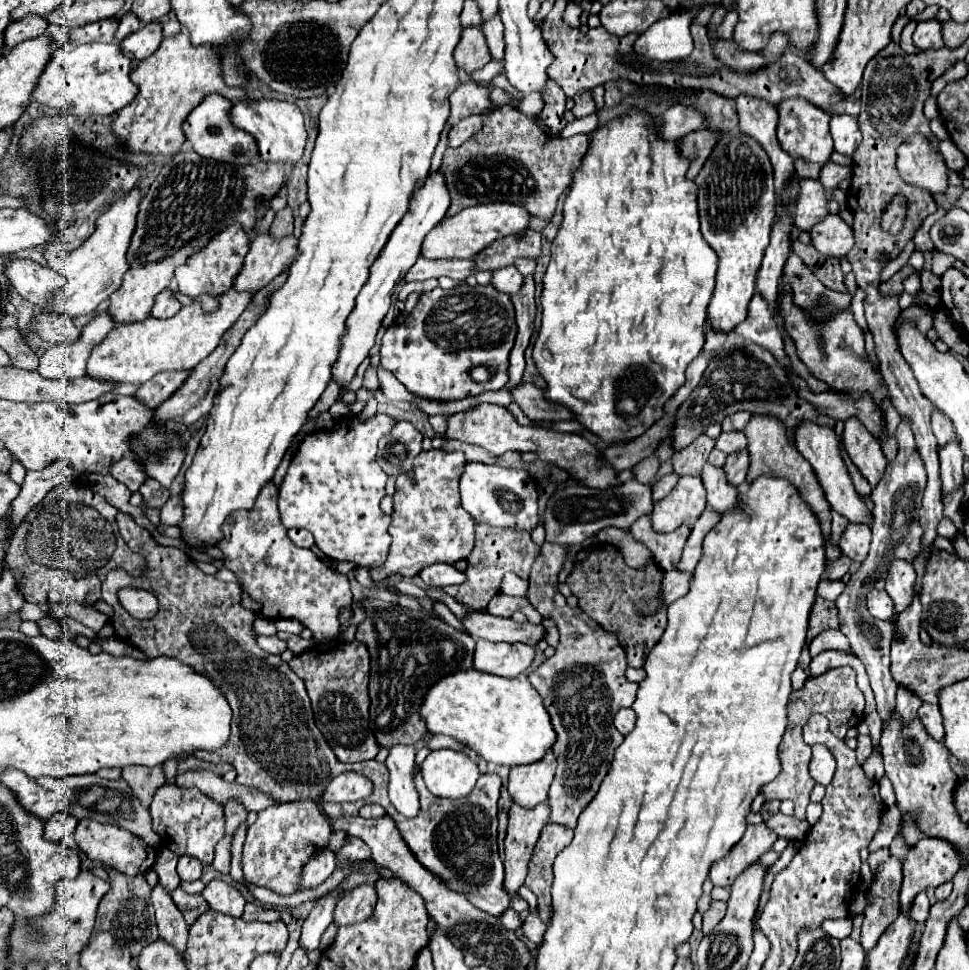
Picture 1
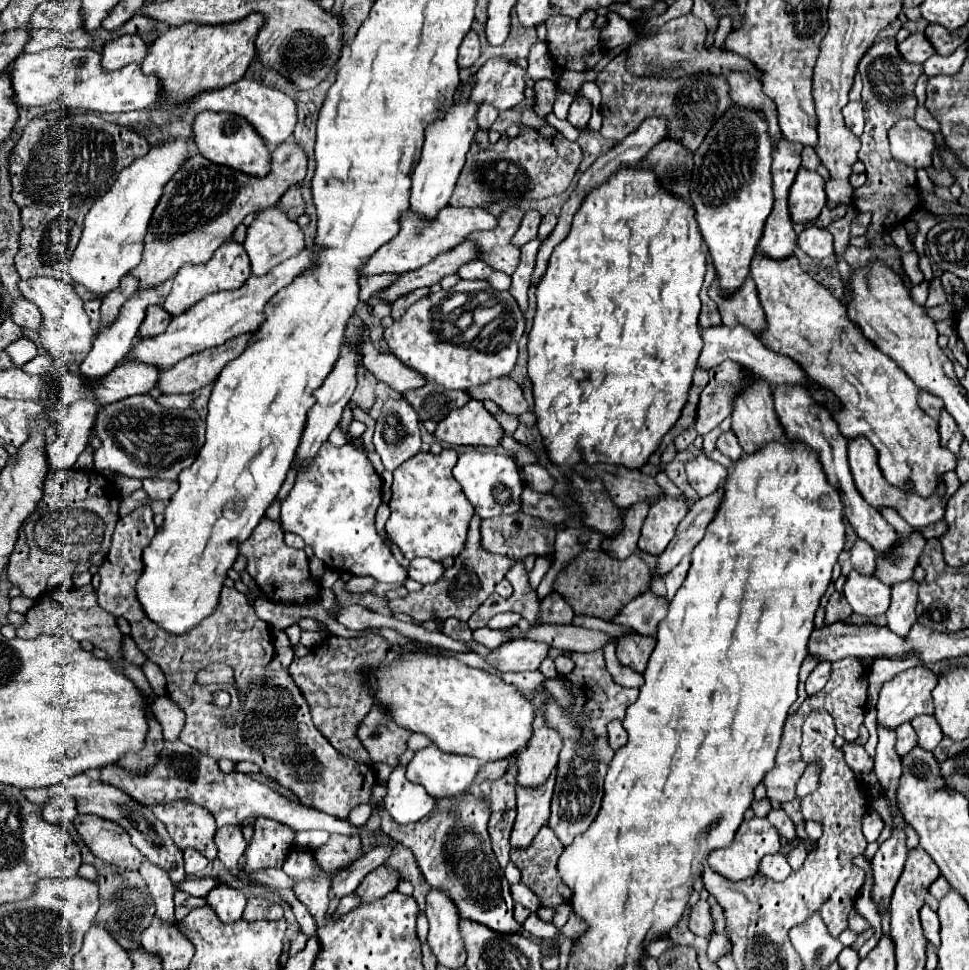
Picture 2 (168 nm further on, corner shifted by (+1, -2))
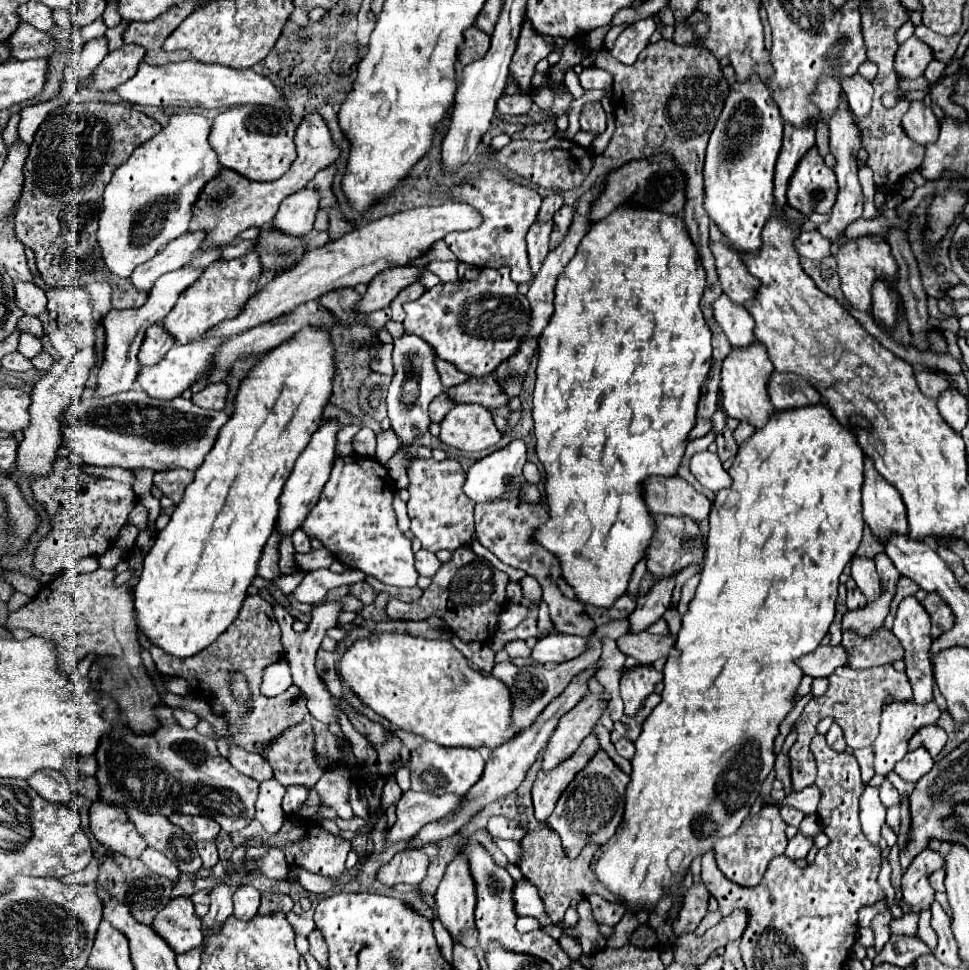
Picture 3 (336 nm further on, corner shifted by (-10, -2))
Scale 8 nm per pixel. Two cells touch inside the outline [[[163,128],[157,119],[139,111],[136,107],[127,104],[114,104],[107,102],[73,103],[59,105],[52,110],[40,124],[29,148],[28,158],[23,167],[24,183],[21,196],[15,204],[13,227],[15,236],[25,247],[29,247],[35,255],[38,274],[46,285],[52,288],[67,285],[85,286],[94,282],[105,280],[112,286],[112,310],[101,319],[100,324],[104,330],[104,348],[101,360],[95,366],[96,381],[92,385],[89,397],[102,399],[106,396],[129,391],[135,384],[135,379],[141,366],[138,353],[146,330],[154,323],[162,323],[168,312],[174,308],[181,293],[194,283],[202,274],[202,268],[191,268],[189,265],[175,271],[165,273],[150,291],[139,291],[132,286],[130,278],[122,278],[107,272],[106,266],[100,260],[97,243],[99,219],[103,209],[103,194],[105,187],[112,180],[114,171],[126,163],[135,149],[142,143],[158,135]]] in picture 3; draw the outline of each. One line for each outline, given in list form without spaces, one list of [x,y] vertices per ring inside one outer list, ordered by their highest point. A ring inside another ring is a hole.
[[[107,102],[62,104],[52,110],[40,124],[23,167],[24,183],[21,196],[15,204],[16,213],[12,224],[15,236],[34,252],[38,274],[46,285],[52,288],[67,285],[84,287],[105,280],[112,286],[113,309],[135,308],[144,304],[147,291],[136,290],[130,278],[107,272],[100,260],[97,231],[103,209],[103,194],[114,171],[130,159],[136,148],[158,135],[162,129],[157,119],[149,117],[136,107]]]
[[[189,265],[181,267],[175,271],[165,273],[148,291],[144,304],[135,308],[113,309],[101,319],[100,324],[104,330],[104,348],[101,353],[101,360],[95,366],[96,381],[92,385],[89,397],[93,399],[102,399],[106,396],[129,391],[135,384],[135,379],[140,372],[141,366],[138,361],[138,353],[146,330],[154,323],[162,323],[168,316],[168,312],[174,308],[181,293],[194,283],[195,279],[202,274],[202,268],[191,268]]]

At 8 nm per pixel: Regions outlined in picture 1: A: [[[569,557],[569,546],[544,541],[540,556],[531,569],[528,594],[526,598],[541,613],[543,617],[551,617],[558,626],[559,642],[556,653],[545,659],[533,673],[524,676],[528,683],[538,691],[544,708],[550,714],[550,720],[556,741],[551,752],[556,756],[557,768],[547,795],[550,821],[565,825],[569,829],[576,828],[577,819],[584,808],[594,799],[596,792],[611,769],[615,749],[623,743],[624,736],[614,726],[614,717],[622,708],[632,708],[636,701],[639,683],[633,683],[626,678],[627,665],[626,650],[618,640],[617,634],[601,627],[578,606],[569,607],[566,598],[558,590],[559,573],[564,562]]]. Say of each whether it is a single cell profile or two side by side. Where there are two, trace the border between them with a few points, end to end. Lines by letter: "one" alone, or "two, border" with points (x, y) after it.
A: one

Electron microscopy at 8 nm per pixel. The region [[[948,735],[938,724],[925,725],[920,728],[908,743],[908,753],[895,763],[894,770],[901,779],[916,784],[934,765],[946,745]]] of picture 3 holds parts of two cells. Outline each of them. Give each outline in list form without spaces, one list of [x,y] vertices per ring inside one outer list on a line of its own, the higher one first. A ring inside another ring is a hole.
[[[938,724],[925,725],[911,737],[908,749],[913,750],[917,747],[922,747],[928,750],[932,758],[936,759],[944,749],[947,740],[948,735],[943,727],[938,726]]]
[[[922,747],[909,750],[902,760],[895,763],[894,770],[901,779],[916,784],[934,765],[935,759],[931,757],[928,750]]]

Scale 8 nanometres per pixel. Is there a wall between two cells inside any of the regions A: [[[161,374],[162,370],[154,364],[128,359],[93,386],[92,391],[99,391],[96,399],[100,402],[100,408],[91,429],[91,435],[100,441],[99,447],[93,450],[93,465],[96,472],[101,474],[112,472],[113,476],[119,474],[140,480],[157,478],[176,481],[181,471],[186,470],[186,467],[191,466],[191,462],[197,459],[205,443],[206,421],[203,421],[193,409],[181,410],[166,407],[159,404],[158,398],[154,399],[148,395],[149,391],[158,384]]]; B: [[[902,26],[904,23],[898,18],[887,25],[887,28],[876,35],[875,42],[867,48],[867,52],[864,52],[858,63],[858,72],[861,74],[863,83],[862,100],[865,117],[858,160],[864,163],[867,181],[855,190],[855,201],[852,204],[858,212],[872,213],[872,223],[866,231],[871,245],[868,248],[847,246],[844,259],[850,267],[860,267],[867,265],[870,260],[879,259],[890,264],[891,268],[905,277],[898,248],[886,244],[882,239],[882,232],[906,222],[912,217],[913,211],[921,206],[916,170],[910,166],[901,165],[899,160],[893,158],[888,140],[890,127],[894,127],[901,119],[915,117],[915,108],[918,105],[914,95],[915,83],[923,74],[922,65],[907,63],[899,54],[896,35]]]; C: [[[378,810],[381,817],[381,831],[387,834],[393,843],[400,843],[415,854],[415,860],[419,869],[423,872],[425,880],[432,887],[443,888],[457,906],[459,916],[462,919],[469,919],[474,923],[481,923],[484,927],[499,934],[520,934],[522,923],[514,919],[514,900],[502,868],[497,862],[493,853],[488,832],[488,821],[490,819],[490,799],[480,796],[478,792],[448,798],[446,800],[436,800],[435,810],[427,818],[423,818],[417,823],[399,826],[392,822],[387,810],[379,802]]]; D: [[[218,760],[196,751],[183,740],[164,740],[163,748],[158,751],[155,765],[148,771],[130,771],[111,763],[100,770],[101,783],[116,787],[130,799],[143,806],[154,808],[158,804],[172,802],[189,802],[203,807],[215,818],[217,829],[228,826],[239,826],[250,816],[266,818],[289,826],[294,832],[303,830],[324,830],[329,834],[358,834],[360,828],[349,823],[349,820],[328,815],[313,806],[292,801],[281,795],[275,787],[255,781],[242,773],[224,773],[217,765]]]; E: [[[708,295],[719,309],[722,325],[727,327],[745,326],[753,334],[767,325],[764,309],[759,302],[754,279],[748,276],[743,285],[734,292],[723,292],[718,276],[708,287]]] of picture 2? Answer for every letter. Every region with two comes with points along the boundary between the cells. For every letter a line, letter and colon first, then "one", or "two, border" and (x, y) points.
A: two, border (147, 393), (133, 394), (116, 401), (106, 402), (100, 406)
B: one
C: one
D: one
E: one

